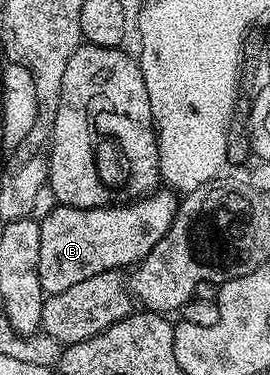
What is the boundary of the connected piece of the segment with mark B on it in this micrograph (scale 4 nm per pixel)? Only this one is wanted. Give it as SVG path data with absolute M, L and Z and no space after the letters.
M159 188L145 198L116 206L85 210L55 205L55 210L40 222L38 275L43 295L64 292L64 288L72 288L72 284L80 284L88 280L88 276L122 270L141 262L174 223L179 201L179 195L173 189Z

